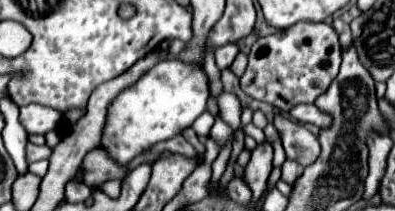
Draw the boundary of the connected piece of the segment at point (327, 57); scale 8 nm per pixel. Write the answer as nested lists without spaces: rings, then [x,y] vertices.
[[[299,22],[285,32],[259,38],[249,52],[249,66],[241,76],[241,88],[255,100],[267,102],[281,114],[297,104],[313,104],[333,82],[341,64],[341,44],[333,26],[325,22]]]

